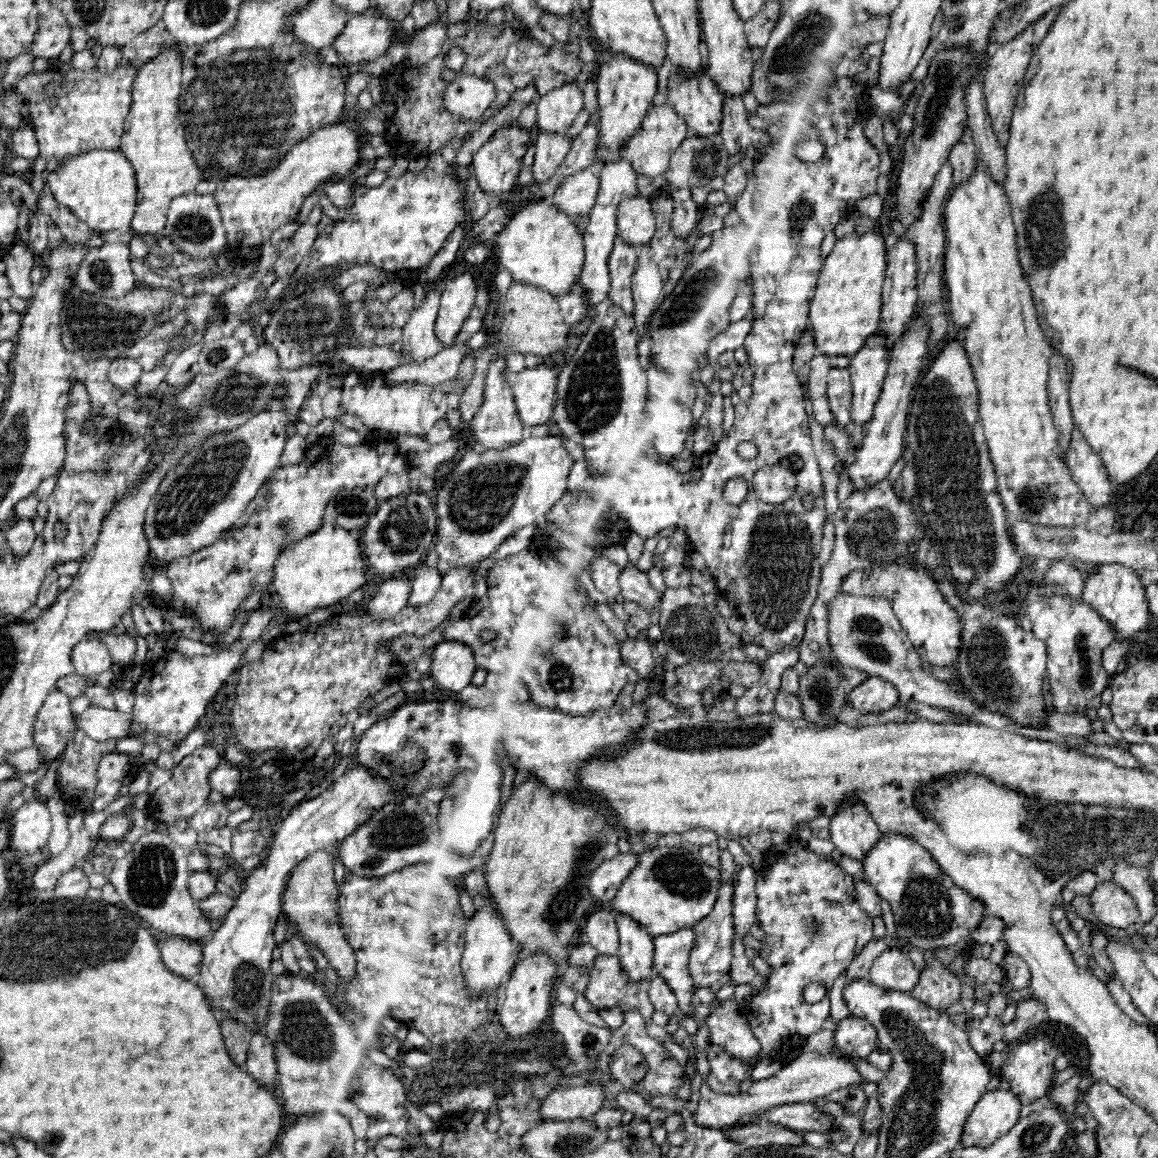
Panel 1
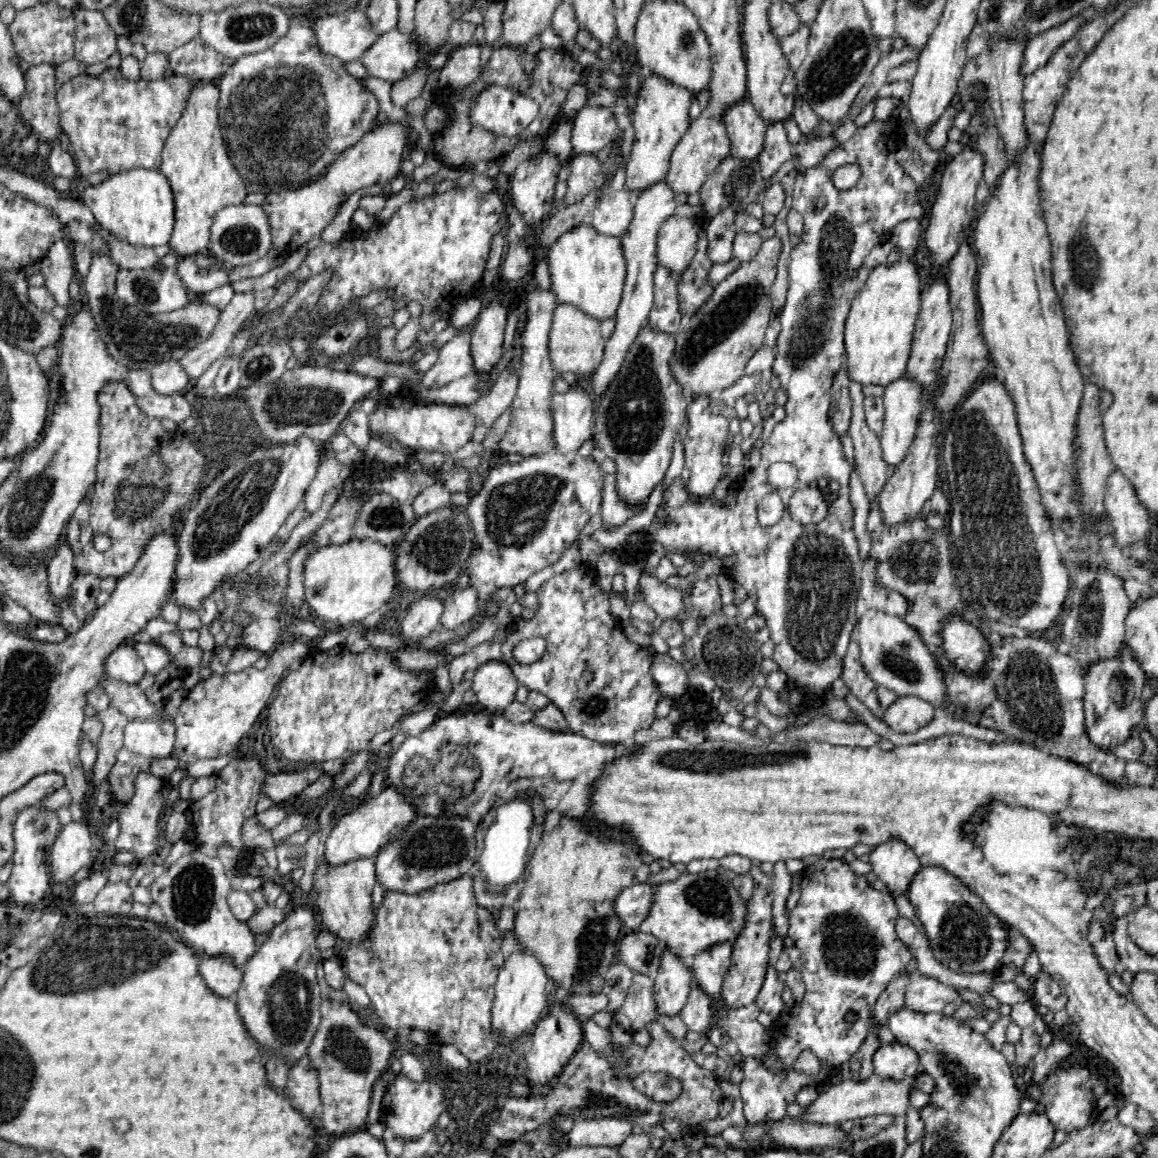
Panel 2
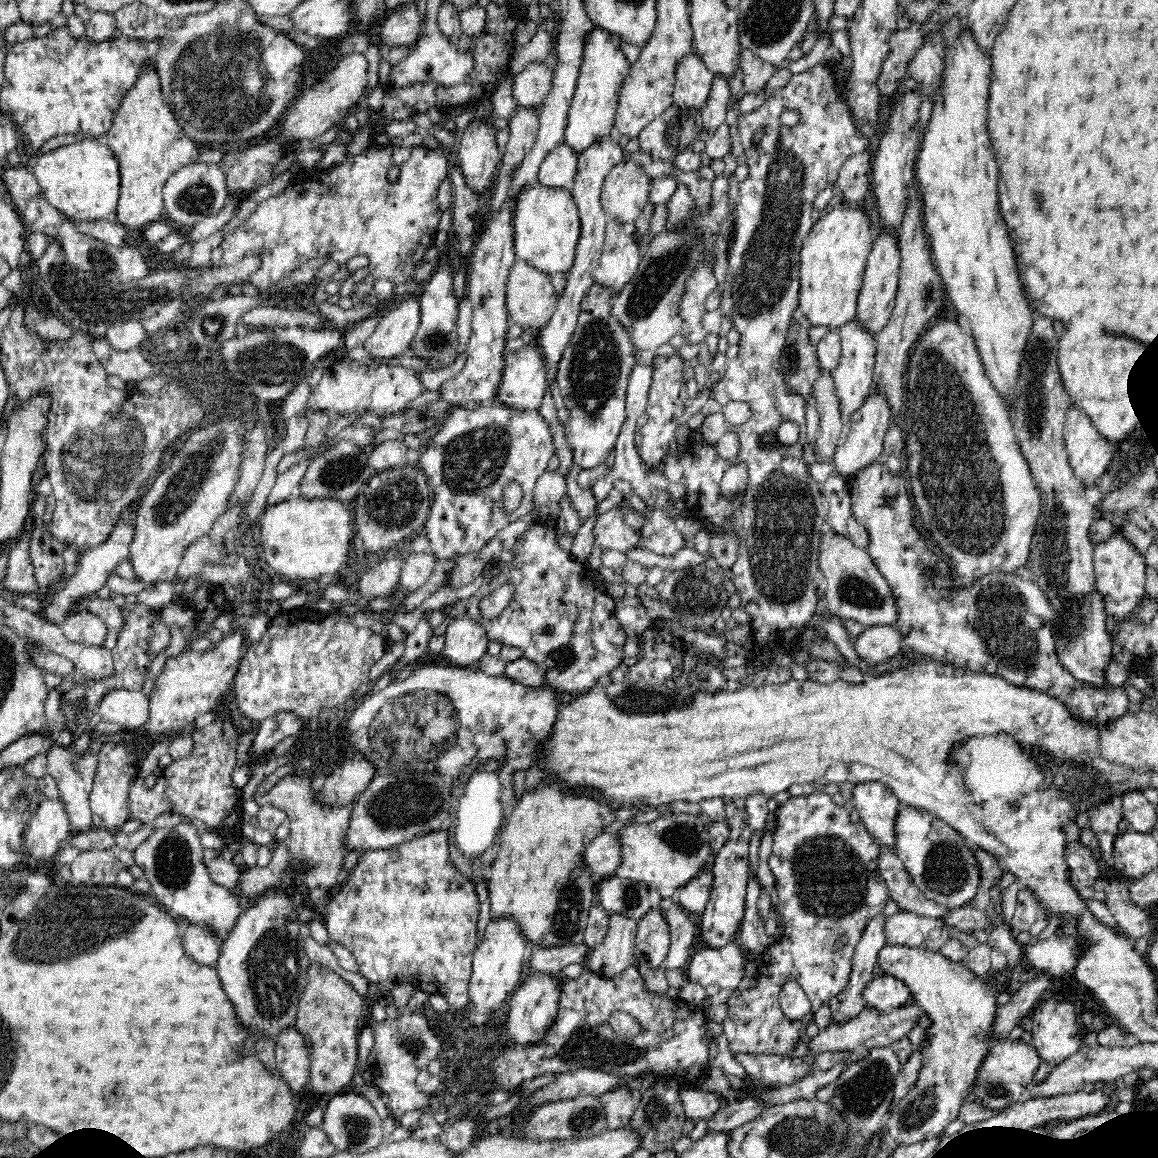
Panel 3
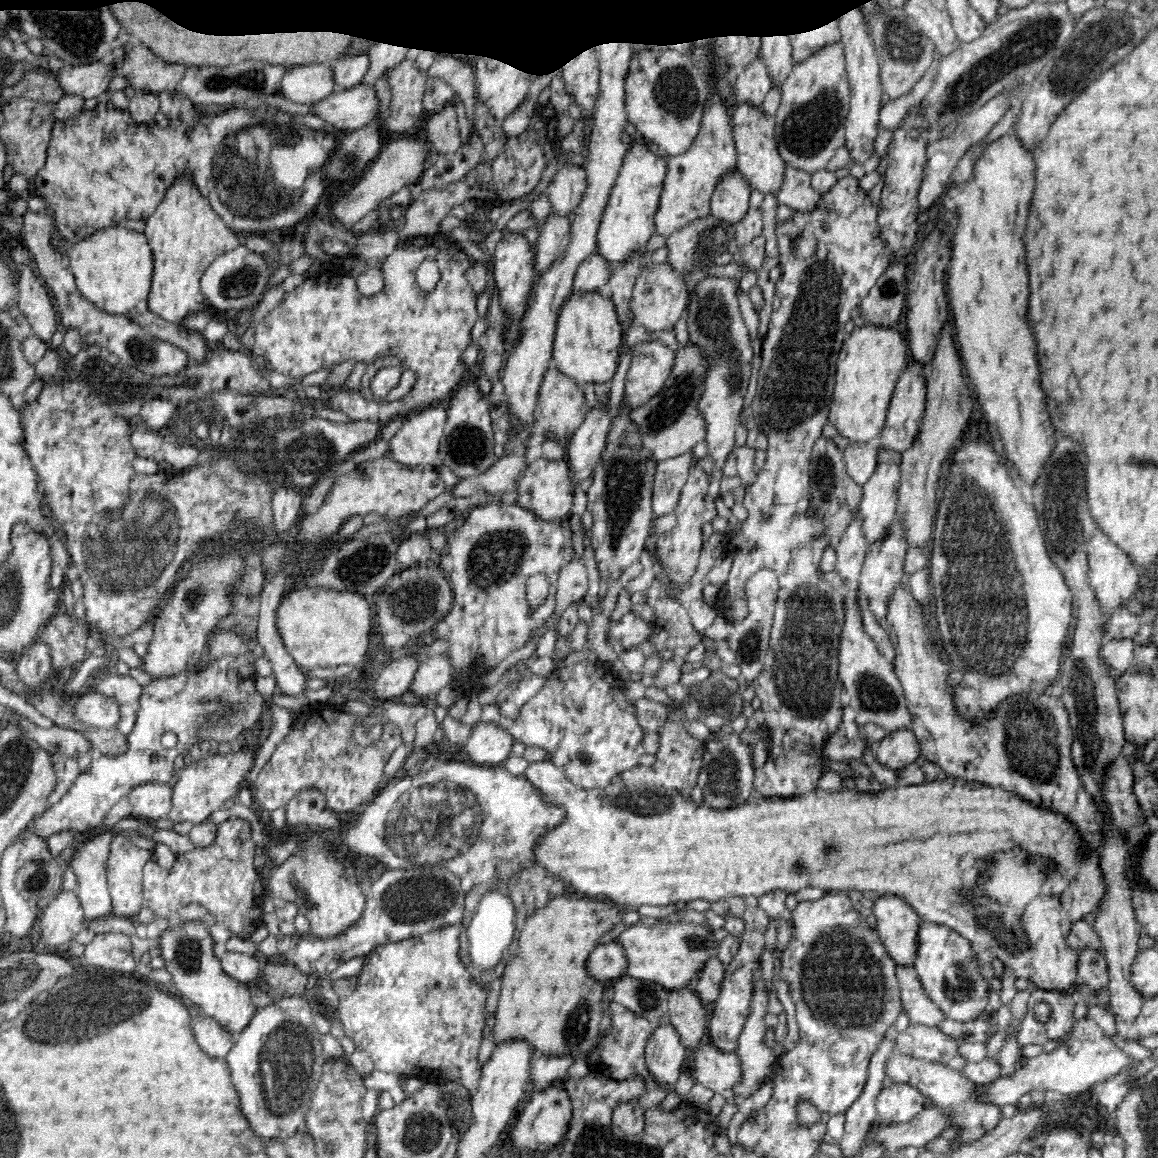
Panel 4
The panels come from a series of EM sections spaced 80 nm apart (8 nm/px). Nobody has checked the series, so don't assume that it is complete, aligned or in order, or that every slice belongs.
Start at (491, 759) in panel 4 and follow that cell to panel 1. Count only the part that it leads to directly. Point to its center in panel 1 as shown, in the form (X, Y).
(452, 665)

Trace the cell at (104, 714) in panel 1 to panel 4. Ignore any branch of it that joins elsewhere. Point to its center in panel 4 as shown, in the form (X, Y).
(155, 802)

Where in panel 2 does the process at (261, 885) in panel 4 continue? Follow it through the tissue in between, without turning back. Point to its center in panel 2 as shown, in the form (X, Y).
(217, 820)

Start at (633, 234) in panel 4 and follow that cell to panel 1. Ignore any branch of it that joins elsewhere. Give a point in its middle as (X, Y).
(625, 89)

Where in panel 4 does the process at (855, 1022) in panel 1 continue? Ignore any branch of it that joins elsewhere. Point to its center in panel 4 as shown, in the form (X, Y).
(900, 1103)

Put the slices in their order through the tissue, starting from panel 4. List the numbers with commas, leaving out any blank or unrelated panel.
4, 3, 2, 1

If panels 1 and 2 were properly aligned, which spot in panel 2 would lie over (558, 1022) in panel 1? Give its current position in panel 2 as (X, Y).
(594, 1045)

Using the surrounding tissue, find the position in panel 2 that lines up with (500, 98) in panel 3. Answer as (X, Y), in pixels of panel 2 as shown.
(556, 149)

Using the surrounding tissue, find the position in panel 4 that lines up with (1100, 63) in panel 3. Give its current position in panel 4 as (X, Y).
(1137, 179)

